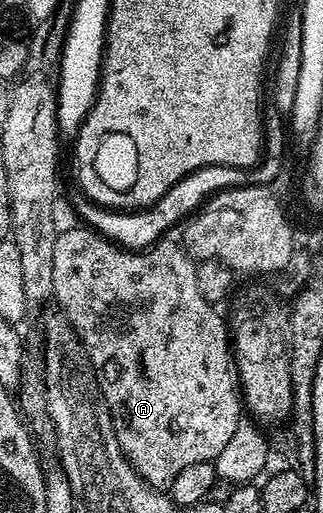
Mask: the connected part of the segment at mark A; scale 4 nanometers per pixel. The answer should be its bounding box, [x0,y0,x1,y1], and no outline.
[52,226,244,490]

